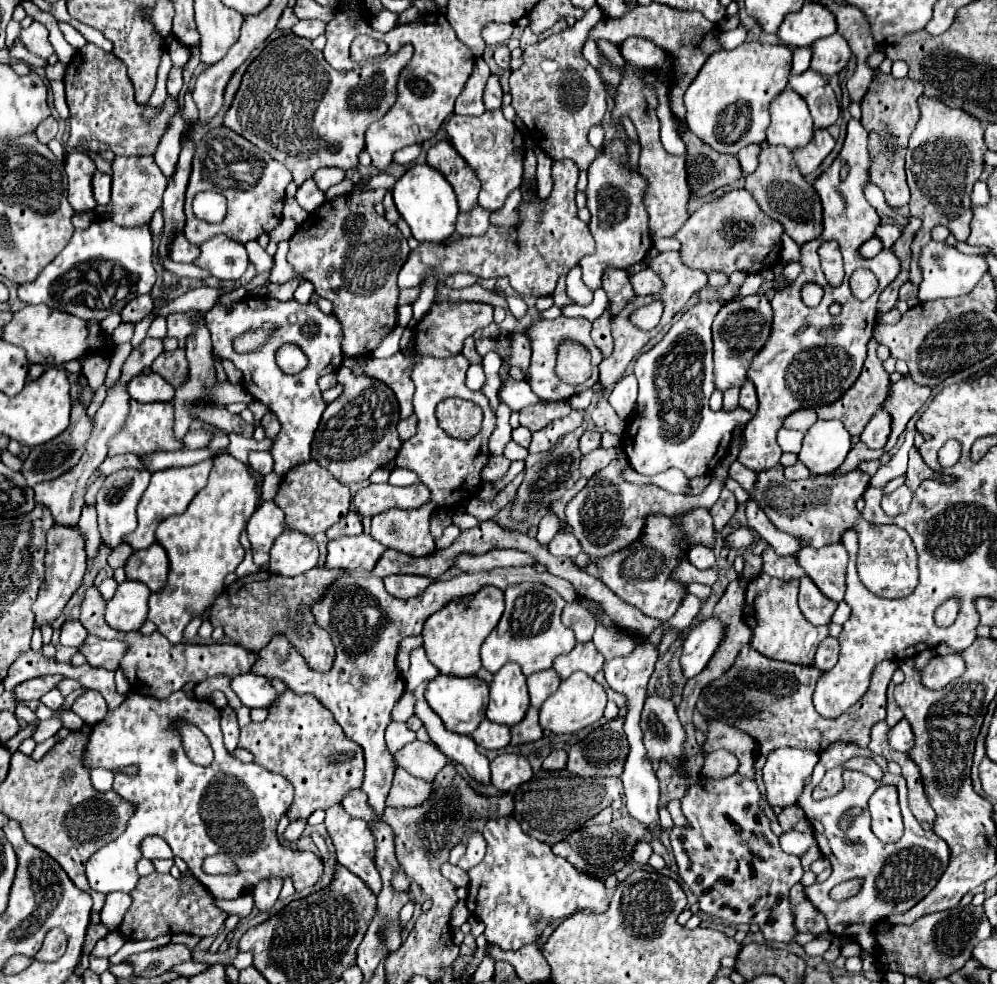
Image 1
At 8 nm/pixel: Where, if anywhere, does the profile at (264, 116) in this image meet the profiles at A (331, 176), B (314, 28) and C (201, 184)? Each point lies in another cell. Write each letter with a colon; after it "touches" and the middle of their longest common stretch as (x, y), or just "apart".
A: touches (329, 167)
B: touches (301, 36)
C: touches (260, 149)

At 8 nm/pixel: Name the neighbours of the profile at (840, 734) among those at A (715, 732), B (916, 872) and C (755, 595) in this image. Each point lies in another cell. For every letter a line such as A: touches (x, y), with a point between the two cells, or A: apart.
A: touches (738, 728)
B: touches (844, 742)
C: touches (777, 659)

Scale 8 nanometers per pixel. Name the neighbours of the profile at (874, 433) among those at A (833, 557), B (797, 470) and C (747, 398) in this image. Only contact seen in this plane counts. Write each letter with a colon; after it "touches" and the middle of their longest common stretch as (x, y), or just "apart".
A: apart
B: apart
C: apart

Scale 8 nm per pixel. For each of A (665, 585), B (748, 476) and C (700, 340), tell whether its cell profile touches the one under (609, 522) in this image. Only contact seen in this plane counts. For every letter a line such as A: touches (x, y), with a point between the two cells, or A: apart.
A: touches (627, 546)
B: touches (729, 467)
C: touches (723, 455)

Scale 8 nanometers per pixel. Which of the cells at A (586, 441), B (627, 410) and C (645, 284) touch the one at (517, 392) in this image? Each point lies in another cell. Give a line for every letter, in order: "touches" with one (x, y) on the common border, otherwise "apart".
A: apart
B: apart
C: apart

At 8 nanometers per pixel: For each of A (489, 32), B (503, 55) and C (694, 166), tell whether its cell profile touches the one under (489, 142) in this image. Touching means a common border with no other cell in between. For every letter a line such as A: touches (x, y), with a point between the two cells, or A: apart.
A: apart
B: apart
C: apart

